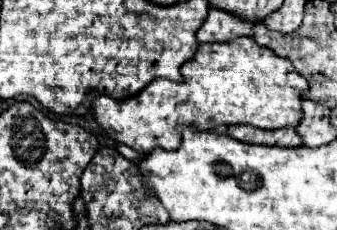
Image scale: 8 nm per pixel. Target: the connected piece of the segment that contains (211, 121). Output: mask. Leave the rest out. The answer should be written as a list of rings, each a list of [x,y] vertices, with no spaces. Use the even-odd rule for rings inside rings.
[[[241,36],[223,44],[200,44],[193,60],[183,64],[183,84],[157,78],[137,96],[131,96],[127,100],[113,100],[101,94],[93,100],[93,114],[101,128],[113,140],[137,150],[139,154],[149,154],[155,148],[177,150],[181,146],[181,126],[189,126],[197,132],[213,130],[219,124],[251,124],[255,128],[297,128],[297,124],[301,122],[301,94],[307,88],[307,80],[295,72],[293,64],[287,58],[281,58],[273,50],[259,46],[253,38]]]

